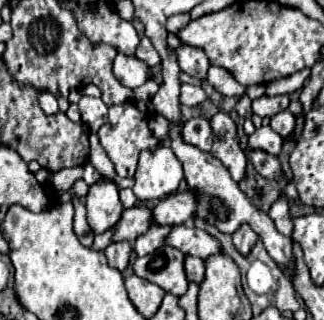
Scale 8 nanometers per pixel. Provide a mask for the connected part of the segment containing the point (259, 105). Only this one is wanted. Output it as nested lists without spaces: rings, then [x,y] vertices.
[[[263,95],[253,101],[253,113],[259,117],[273,117],[279,111],[285,111],[289,107],[289,97],[287,95]]]

